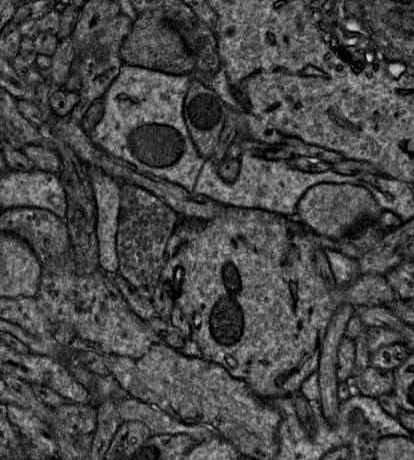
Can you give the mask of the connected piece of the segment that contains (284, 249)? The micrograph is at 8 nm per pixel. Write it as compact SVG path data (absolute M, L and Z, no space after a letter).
M225 206L224 210L217 215L214 219L205 221L205 222L196 222L196 221L188 221L188 220L181 220L179 224L176 226L173 234L169 238L166 248L165 248L165 265L161 271L160 281L164 283L170 283L171 285L171 296L174 299L175 306L179 307L183 314L185 315L190 327L191 327L191 337L193 338L197 344L199 345L202 353L203 358L208 361L212 361L214 363L217 363L221 365L226 371L234 378L243 380L248 384L248 386L251 388L251 390L260 398L264 400L269 400L273 398L278 397L288 397L296 392L300 391L301 384L303 381L308 378L313 372L318 372L319 367L319 360L320 360L320 354L323 348L325 335L327 331L328 324L336 312L336 310L345 303L351 304L355 308L360 307L370 307L370 306L386 306L388 307L389 304L391 304L396 299L396 294L393 290L393 288L389 285L384 275L379 275L375 273L368 273L365 275L359 275L353 282L351 282L349 285L346 286L336 286L334 288L330 288L326 285L325 280L323 277L319 274L315 267L315 261L314 261L314 251L316 248L322 247L322 248L331 248L335 250L335 247L332 246L332 242L330 241L330 238L322 235L315 234L311 230L309 230L304 224L302 224L297 218L294 217L286 217L274 212L265 211L262 209L245 209L241 207L235 207L235 206Z

